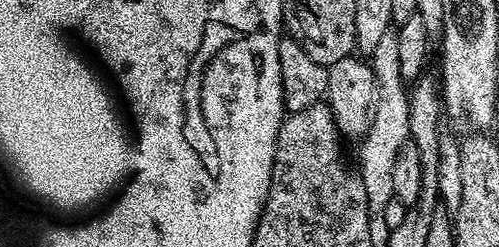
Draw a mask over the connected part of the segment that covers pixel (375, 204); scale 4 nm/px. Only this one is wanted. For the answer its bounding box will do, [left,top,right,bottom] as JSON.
[358,30,409,227]

